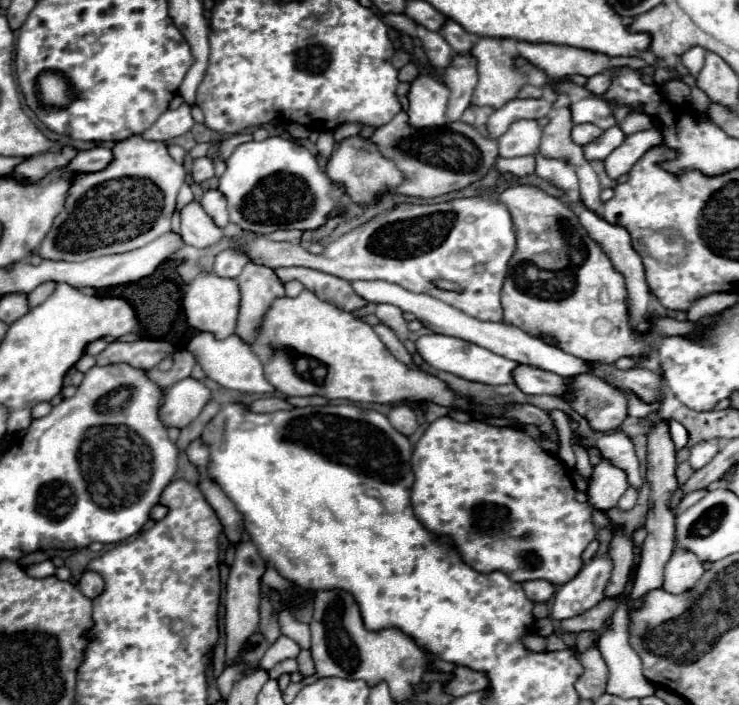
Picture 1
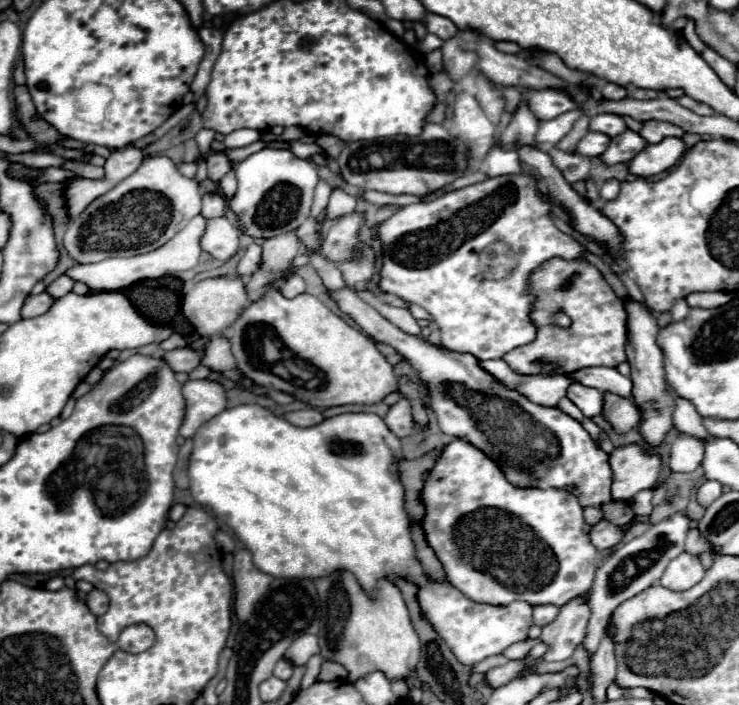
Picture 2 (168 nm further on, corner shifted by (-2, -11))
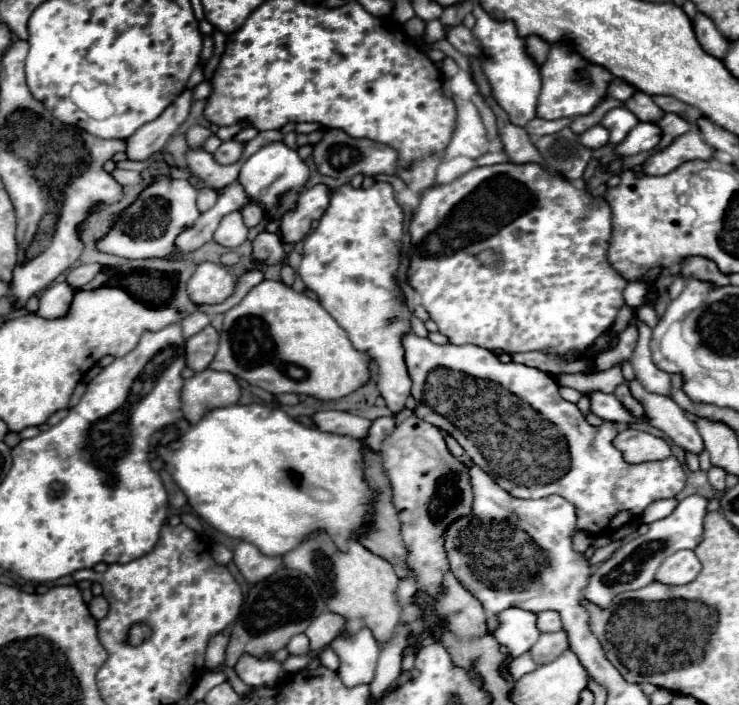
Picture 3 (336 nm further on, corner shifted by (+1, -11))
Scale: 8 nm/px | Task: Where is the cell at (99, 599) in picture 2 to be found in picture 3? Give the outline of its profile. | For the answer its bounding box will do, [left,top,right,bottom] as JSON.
[88,595,108,619]

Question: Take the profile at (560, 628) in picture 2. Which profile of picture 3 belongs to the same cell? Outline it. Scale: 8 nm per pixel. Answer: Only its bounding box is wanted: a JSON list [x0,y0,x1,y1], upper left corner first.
[530,631,570,665]

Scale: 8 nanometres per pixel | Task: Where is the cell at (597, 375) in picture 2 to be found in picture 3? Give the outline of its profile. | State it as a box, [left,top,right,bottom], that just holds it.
[628,379,704,453]

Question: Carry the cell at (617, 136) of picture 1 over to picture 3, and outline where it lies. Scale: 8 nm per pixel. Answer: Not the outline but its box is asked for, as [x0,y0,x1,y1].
[616,123,660,155]

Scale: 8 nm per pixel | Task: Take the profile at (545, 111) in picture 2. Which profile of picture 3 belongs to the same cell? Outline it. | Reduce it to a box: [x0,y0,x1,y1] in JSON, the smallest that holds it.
[538,43,612,119]

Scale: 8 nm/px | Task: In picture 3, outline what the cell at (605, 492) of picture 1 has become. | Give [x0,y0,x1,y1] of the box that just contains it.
[614,429,670,463]

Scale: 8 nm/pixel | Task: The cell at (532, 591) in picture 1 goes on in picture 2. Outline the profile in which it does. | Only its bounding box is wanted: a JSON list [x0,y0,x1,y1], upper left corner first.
[533,605,559,627]

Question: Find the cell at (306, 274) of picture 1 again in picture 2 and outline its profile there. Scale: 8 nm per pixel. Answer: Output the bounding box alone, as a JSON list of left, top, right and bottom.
[331,291,613,509]

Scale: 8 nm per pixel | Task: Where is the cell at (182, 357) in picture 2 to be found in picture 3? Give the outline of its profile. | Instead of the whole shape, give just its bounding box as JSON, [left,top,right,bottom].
[186,325,218,371]

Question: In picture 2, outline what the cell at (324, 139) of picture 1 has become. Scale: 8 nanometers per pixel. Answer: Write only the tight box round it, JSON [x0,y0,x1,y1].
[327,189,357,219]

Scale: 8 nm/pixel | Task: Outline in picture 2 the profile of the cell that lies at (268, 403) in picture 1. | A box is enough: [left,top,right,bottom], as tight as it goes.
[285,409,325,427]

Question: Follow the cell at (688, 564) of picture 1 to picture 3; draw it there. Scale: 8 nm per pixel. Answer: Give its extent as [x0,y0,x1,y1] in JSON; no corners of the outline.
[656,551,700,585]

